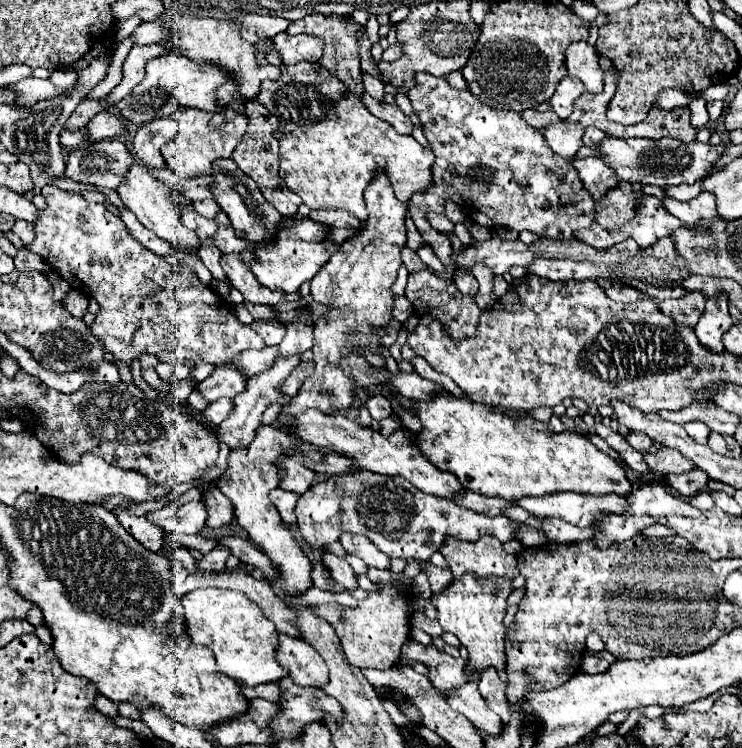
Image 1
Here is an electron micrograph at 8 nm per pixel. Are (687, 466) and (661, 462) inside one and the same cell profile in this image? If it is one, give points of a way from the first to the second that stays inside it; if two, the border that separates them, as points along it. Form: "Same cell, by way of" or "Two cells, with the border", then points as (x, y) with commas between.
Same cell, by way of (674, 467)

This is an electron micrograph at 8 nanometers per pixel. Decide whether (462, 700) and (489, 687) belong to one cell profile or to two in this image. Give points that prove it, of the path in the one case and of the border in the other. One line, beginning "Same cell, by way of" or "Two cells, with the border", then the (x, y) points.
Two cells, with the border (478, 683), (478, 689), (480, 695), (483, 697), (483, 700), (485, 700), (487, 706), (493, 712), (496, 712), (502, 718), (504, 725)

